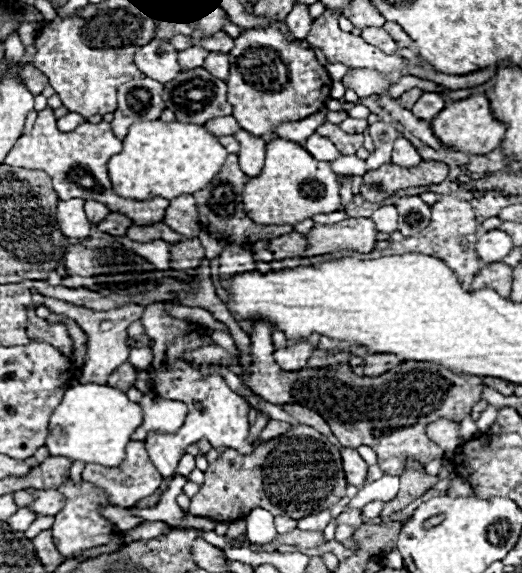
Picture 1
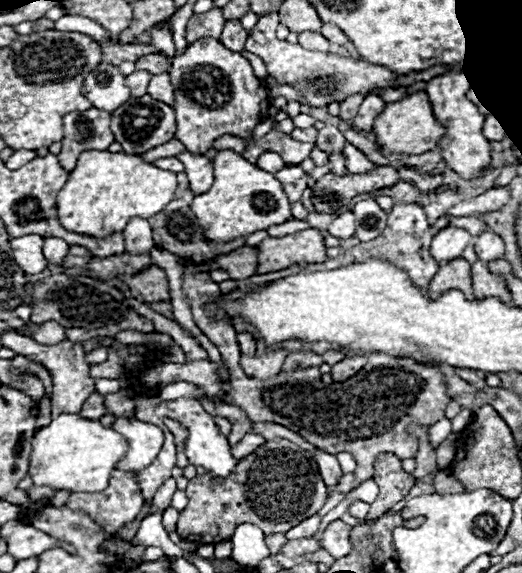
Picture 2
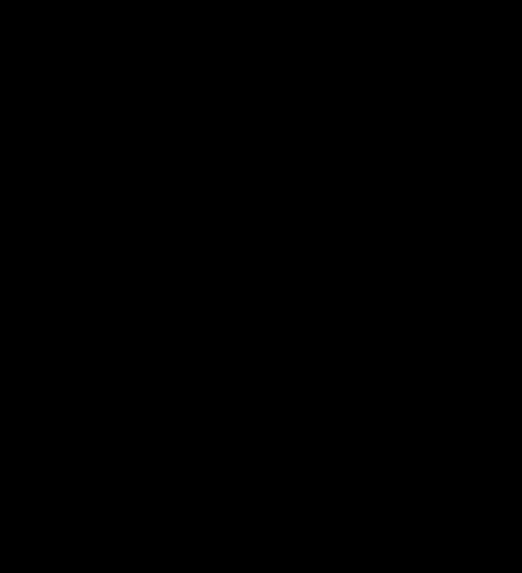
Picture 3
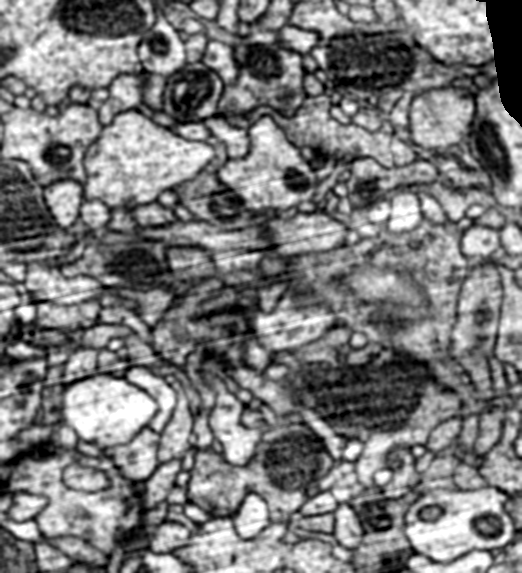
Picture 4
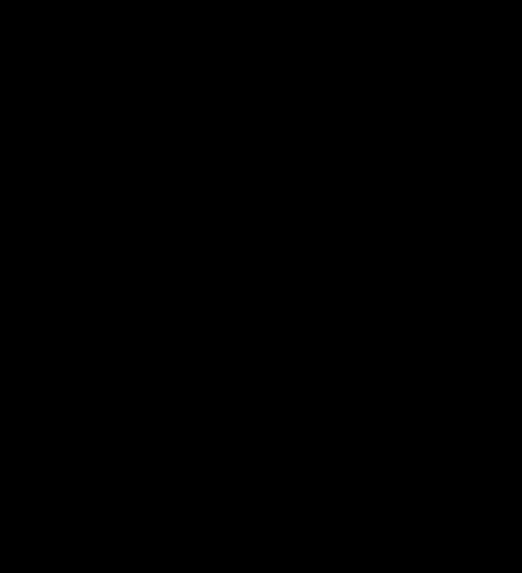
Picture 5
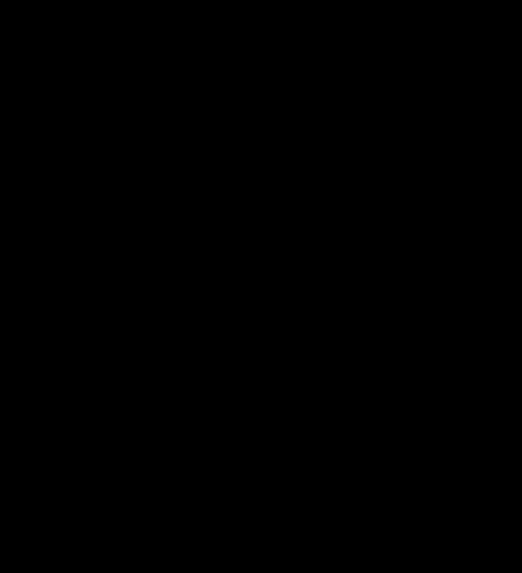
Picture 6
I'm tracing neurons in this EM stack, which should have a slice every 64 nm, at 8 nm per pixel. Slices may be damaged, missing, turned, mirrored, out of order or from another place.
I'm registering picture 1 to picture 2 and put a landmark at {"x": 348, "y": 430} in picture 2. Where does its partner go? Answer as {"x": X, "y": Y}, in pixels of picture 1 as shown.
{"x": 372, "y": 426}

